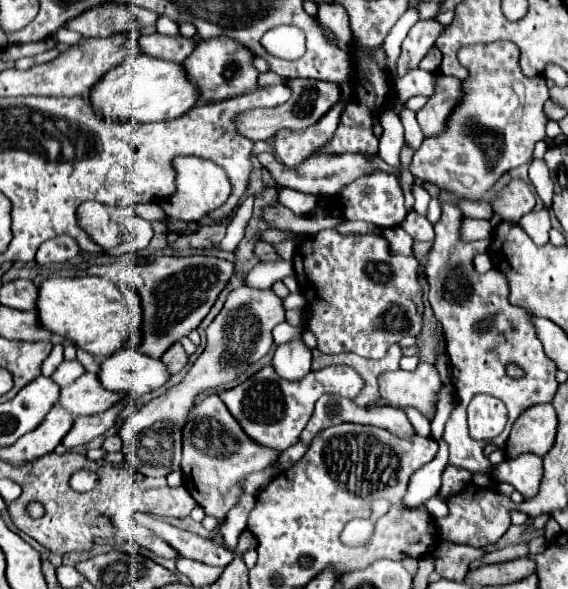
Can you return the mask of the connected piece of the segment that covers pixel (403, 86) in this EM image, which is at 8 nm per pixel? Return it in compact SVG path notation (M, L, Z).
M415 69L407 73L407 77L395 81L395 89L399 93L399 99L411 99L415 95L433 95L433 83L437 73L427 73L421 69Z

